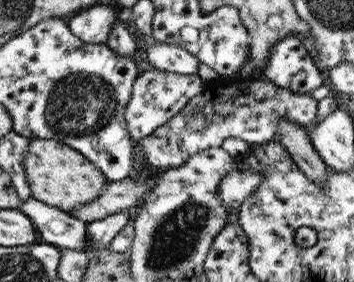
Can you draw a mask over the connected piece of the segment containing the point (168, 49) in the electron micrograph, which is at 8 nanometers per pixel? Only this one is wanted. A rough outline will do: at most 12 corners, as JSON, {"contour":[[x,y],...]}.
{"contour":[[160,42],[147,47],[157,70],[197,74],[200,63],[185,49]]}

